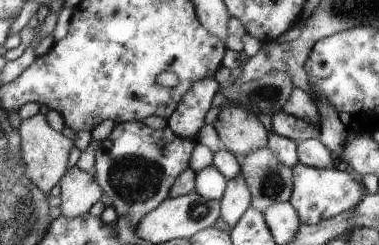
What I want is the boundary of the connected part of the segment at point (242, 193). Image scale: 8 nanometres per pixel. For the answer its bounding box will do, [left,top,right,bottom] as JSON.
[220,174,252,229]

